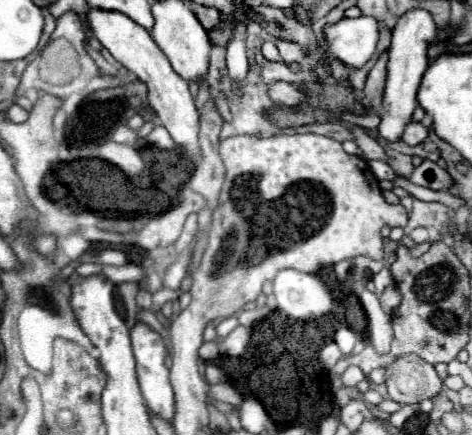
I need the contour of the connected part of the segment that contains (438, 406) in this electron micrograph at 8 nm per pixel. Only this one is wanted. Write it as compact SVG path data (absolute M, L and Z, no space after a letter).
M437 395L437 397L433 397L433 411L429 413L429 417L439 419L445 411L451 411L451 409L453 409L451 401L447 397L443 397L443 395Z

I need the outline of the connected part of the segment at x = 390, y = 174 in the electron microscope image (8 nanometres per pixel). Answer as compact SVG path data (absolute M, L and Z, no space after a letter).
M373 160L369 161L368 165L373 175L375 175L375 178L379 181L381 180L393 181L393 179L395 179L396 177L396 173L385 162Z

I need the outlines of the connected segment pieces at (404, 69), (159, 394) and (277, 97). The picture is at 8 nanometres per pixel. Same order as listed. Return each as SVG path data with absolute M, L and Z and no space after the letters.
M411 9L407 11L393 29L393 41L389 47L389 63L387 63L387 83L383 93L383 111L381 111L381 123L377 127L379 135L387 143L395 143L403 137L403 131L407 123L411 121L411 115L417 107L417 87L421 83L421 77L429 65L427 49L429 43L433 43L437 37L437 27L433 23L433 17L425 9Z
M135 323L131 327L131 343L133 343L133 355L135 355L135 369L137 369L137 379L139 387L145 399L145 405L157 413L163 419L173 419L175 413L175 399L173 399L173 389L169 383L169 369L165 365L165 345L159 333L155 333L151 327L145 323Z
M277 81L271 83L267 87L269 97L285 107L301 107L307 101L307 95L303 91L299 91L293 83L285 83L285 81Z

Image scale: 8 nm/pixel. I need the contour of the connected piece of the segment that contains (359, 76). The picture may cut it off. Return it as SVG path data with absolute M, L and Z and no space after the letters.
M375 59L369 61L369 63L365 63L361 69L347 69L347 73L349 73L349 77L347 77L349 79L349 85L355 87L355 89L363 89L363 83L365 83L367 73L371 71L373 63L375 63Z

